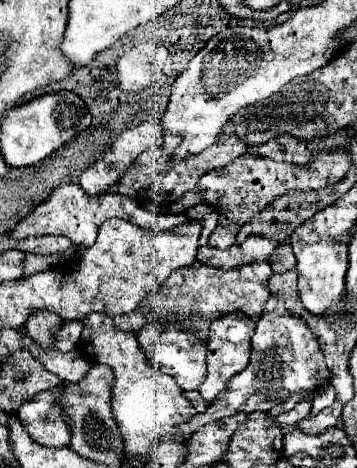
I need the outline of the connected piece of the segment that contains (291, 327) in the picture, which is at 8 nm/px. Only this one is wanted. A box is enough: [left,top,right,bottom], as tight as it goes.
[178,295,330,437]

